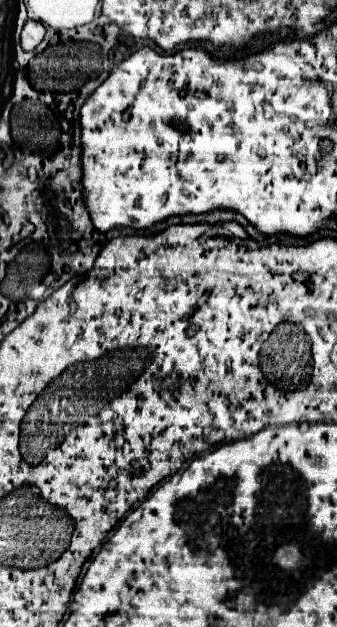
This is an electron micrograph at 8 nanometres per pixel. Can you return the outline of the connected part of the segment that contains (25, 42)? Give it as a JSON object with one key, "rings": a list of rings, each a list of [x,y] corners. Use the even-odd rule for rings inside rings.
{"rings":[[[29,20],[21,32],[21,48],[23,50],[33,50],[37,48],[37,44],[43,40],[45,36],[45,28],[41,22],[35,22],[35,20]]]}

